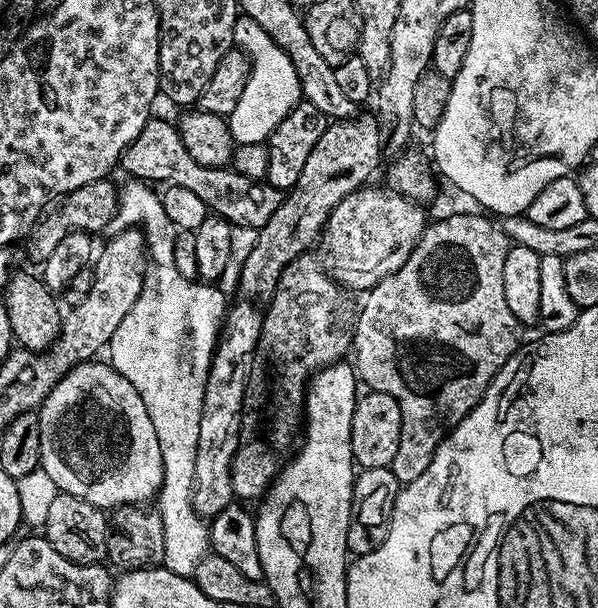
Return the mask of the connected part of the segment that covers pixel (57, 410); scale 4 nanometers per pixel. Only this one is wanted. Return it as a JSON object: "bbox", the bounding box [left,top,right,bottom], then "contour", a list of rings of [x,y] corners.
{"bbox":[40,358,162,508],"contour":[[[93,358],[75,364],[40,405],[40,467],[54,478],[59,491],[74,494],[95,508],[144,506],[162,486],[162,446],[158,446],[142,394],[111,363],[100,362]]]}

